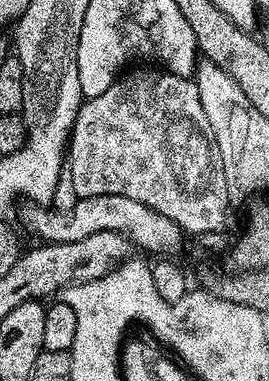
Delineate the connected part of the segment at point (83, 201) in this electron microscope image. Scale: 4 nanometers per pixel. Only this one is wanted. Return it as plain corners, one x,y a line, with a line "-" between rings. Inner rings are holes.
93,196
92,198
80,198
71,211
59,211
51,208
35,208
31,214
31,226
40,234
44,243
48,242
73,242
84,240
97,232
121,233
128,243
136,242
143,250
155,254
151,256
171,256
175,249
182,244
185,231
173,220
169,220
154,206
146,206
137,200
129,200
129,196

